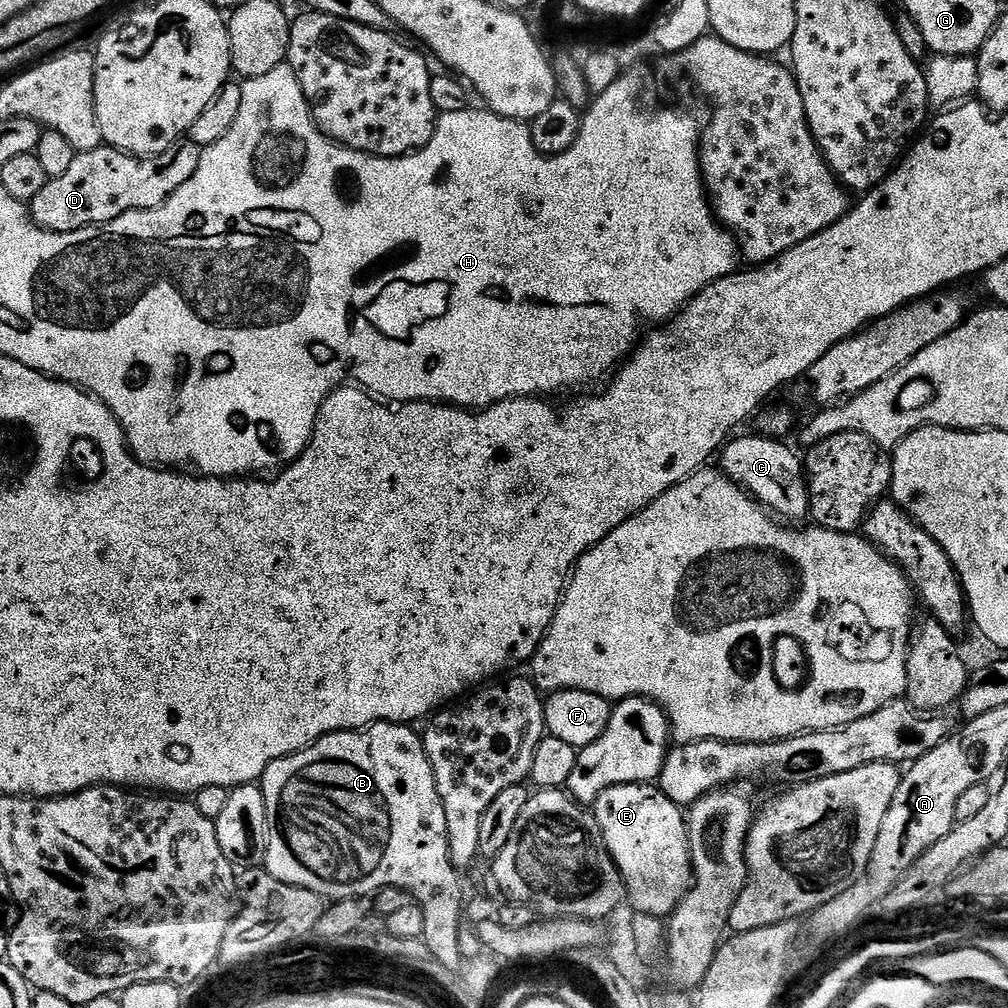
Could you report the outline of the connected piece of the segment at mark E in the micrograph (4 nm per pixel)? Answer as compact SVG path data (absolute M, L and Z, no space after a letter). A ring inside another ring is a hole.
M655 783L623 784L602 793L595 802L594 815L602 830L606 850L618 866L624 880L627 899L648 916L671 917L692 887L692 855L688 845L688 822L681 805L675 804Z

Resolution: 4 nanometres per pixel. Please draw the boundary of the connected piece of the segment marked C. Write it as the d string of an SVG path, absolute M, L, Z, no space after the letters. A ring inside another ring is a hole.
M763 434L755 435L737 435L725 443L718 456L723 475L727 476L736 487L744 489L753 500L763 504L769 513L775 514L781 521L796 522L792 520L804 519L807 521L810 513L804 460L796 457L795 450L787 448L783 439Z

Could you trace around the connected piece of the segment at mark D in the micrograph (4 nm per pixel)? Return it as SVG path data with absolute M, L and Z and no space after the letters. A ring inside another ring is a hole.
M190 138L181 139L170 150L166 150L161 156L145 158L143 156L131 156L120 148L101 146L89 152L77 152L70 170L61 176L53 176L46 186L42 186L38 198L30 202L30 215L35 224L42 228L49 228L51 232L73 232L109 224L114 218L118 218L127 212L138 210L150 210L162 206L162 202L169 200L178 190L178 186L186 186L190 178L194 178L194 170L198 170L201 148Z

